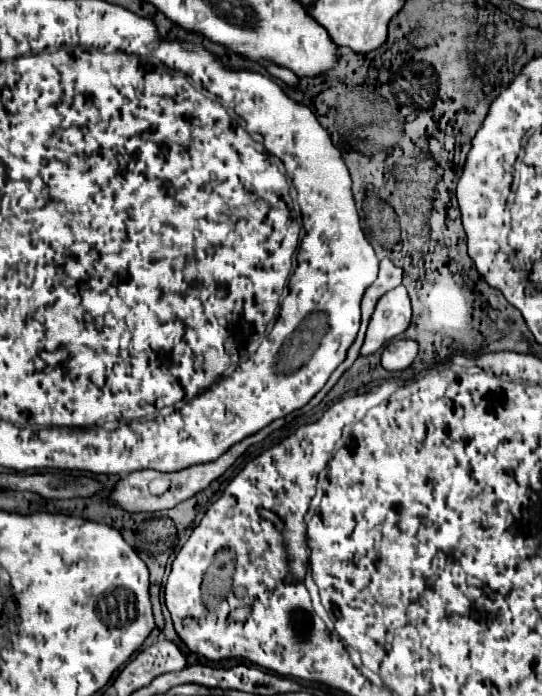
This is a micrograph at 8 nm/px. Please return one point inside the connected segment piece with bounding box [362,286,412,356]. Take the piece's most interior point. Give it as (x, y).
(392, 315)

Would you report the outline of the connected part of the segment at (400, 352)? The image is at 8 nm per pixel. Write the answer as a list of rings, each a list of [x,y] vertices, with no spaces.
[[[392,340],[382,352],[382,366],[392,372],[404,370],[414,362],[416,354],[418,354],[416,340]]]

